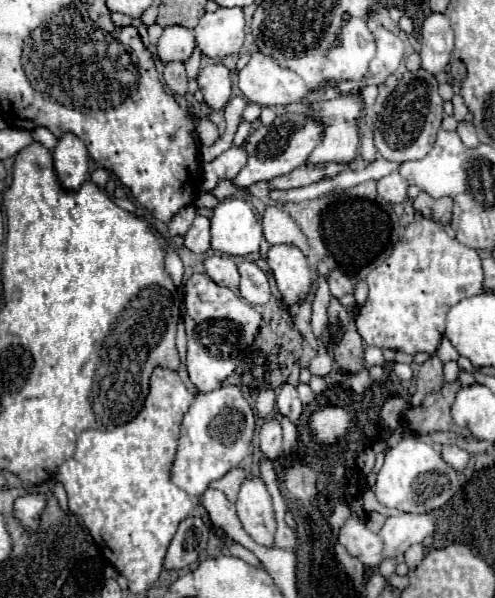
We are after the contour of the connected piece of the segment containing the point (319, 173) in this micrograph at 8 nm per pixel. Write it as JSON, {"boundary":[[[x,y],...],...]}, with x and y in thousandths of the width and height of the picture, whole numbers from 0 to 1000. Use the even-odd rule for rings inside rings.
{"boundary":[[[671,273],[671,276],[659,276],[659,279],[602,279],[578,293],[566,293],[566,296],[554,296],[549,303],[541,303],[541,313],[549,316],[590,316],[590,313],[614,313],[614,309],[626,309],[626,306],[638,306],[646,299],[659,299],[659,296],[675,296],[679,289],[695,286],[695,276],[683,276],[683,273]]]}

